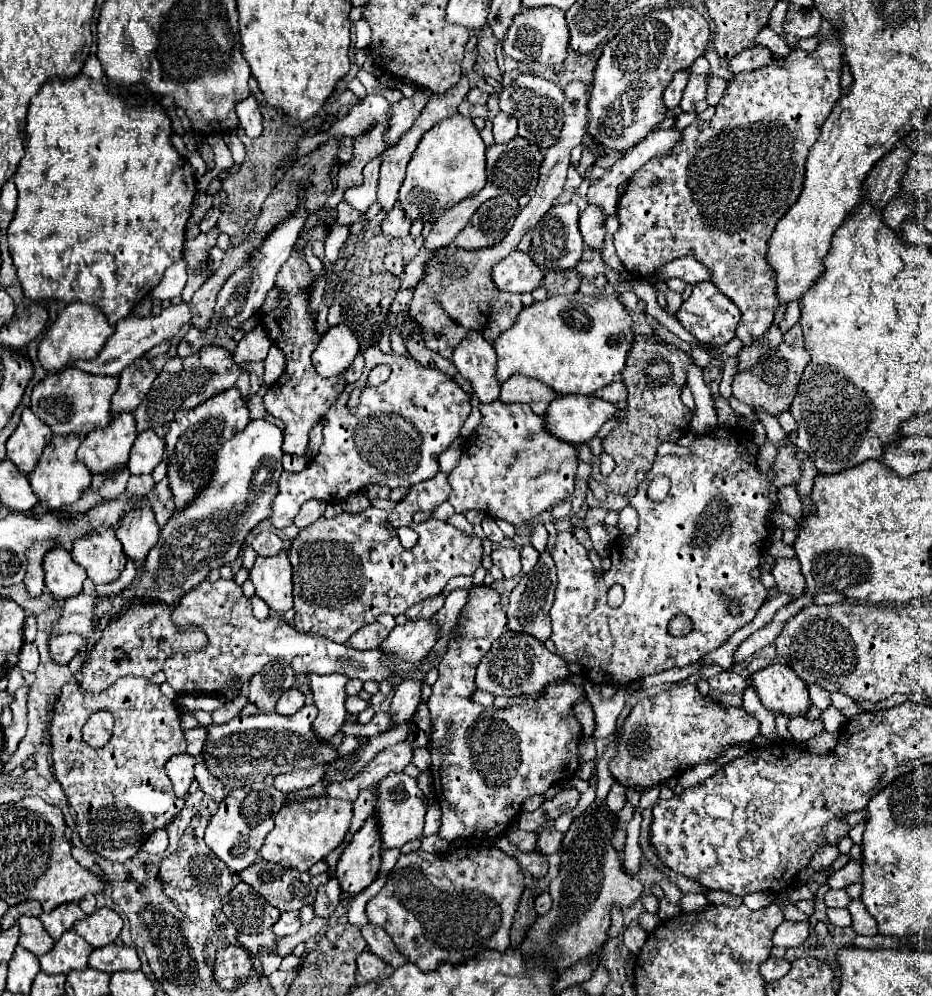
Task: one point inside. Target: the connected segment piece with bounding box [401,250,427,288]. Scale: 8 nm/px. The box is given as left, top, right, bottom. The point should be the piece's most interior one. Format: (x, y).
(413, 273)

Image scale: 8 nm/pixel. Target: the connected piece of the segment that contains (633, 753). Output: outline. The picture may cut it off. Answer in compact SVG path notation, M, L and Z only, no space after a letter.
M679 682L675 684L671 690L651 698L651 700L639 700L635 704L635 708L631 710L631 714L627 716L625 724L623 724L623 736L619 742L619 752L617 756L611 760L609 770L613 774L613 778L623 784L625 788L635 788L635 790L647 790L655 784L661 784L667 778L679 776L681 772L685 772L687 768L703 762L703 760L711 760L717 756L717 752L725 746L725 744L743 744L753 740L759 734L759 722L749 716L743 708L729 708L723 710L719 702L711 700L709 696L701 696L697 686L693 684L685 684Z

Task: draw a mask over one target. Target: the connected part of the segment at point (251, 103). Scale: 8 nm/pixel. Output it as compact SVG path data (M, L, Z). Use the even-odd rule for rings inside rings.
M249 96L237 104L237 116L241 122L241 128L249 138L257 138L263 130L261 126L261 112L255 96Z

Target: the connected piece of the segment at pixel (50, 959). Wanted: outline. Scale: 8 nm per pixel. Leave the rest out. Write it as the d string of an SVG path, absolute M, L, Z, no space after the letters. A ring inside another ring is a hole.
M67 930L55 942L53 950L39 958L41 970L45 974L69 974L71 970L83 970L87 968L91 950L93 948L75 930Z

